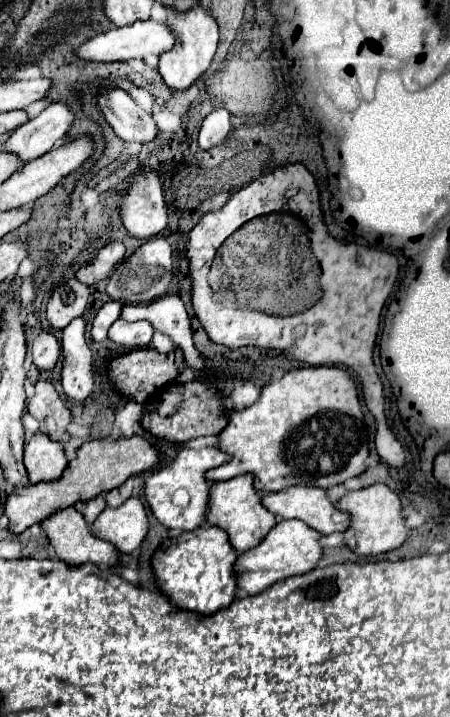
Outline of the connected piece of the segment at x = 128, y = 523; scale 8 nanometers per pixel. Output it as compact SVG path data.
M129 497L119 507L107 507L91 525L93 535L111 541L123 553L133 553L139 549L147 529L147 507L139 497Z

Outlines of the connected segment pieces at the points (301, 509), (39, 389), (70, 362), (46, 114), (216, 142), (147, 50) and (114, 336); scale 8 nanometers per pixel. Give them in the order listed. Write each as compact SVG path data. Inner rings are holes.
M295 485L279 493L269 493L263 497L263 505L275 513L279 519L301 519L309 527L323 535L337 531L347 531L351 517L335 507L327 491L321 487Z
M37 381L35 397L29 401L27 409L41 423L39 431L61 443L61 437L67 433L67 425L73 421L73 415L51 381Z
M73 319L63 329L61 383L67 397L85 401L95 389L93 353L85 341L85 321Z
M51 103L39 117L15 129L5 143L5 151L19 155L25 163L45 155L61 141L73 125L73 111L67 103Z
M217 109L211 115L205 117L203 127L199 131L199 147L203 151L211 151L213 147L219 147L225 143L233 133L231 127L231 115L227 109Z
M143 21L143 23L133 23L127 27L113 27L107 33L99 33L97 37L89 39L77 49L77 55L81 59L89 61L103 61L103 63L113 63L113 61L131 61L131 59L145 59L147 55L163 55L175 47L175 33L171 27L165 23L157 21Z
M117 319L109 329L109 339L129 349L143 349L143 347L149 347L153 333L155 329L147 321L129 323L129 321Z

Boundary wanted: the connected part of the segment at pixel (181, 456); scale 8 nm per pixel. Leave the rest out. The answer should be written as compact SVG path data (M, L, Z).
M205 447L205 449L181 449L177 457L163 467L157 469L145 481L145 497L147 503L161 525L167 529L181 529L181 531L195 531L207 523L209 511L209 491L213 481L205 477L211 467L219 467L231 461L231 455L221 451L219 447Z

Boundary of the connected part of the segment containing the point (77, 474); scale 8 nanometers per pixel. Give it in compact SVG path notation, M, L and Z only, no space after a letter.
M133 435L129 439L127 437L119 437L119 439L105 437L105 439L87 441L77 451L77 457L69 461L67 471L63 473L59 481L51 481L51 483L43 481L37 485L29 485L25 489L13 491L7 497L5 513L9 517L9 529L13 533L23 533L29 525L41 523L55 511L71 507L77 501L91 501L97 495L105 495L107 491L125 483L131 475L157 467L159 461L161 461L161 451L139 435Z

